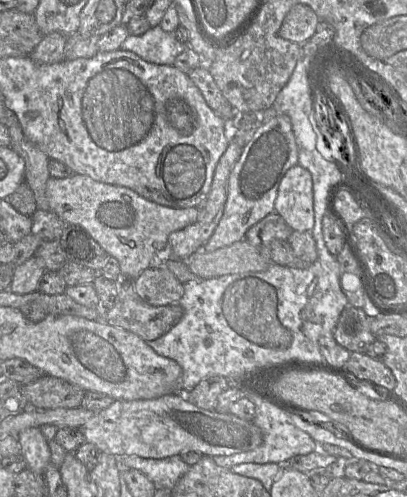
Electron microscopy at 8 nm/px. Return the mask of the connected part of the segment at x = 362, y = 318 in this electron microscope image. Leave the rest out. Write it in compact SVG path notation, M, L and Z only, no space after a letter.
M347 305L333 331L336 342L349 352L365 353L376 337L369 329L369 317L363 309Z

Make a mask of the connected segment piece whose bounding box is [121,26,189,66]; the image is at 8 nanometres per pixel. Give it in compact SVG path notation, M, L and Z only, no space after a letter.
M156 26L151 27L141 36L129 34L121 49L135 53L149 63L173 66L176 57L187 47L188 44L175 38L174 32L165 32Z

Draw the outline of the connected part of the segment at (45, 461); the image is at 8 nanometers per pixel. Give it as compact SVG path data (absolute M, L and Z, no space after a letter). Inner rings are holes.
M36 427L24 429L18 434L17 439L27 468L43 476L51 463L51 453L41 429Z

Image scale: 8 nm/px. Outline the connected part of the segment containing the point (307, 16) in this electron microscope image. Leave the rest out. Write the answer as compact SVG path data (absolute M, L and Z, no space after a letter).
M296 4L285 16L279 29L279 36L302 45L315 34L319 21L311 7Z

